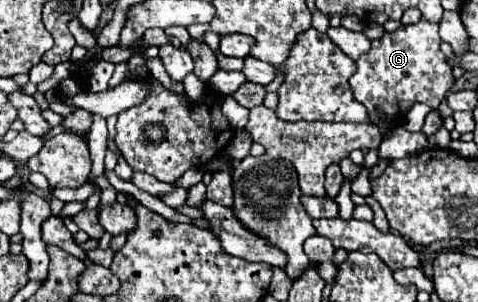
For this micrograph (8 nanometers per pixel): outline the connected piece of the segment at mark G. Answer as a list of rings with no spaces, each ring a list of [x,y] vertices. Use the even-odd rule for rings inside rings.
[[[421,17],[415,25],[401,25],[393,33],[385,31],[383,37],[375,39],[371,49],[363,57],[357,59],[357,63],[355,63],[357,71],[349,77],[349,85],[351,85],[353,97],[361,105],[365,105],[365,109],[369,113],[369,123],[379,125],[379,117],[383,115],[385,121],[389,121],[391,125],[401,125],[405,113],[411,109],[413,103],[425,103],[431,109],[437,109],[441,105],[441,101],[453,87],[455,77],[453,77],[453,67],[447,63],[447,57],[439,49],[441,37],[439,37],[437,29],[439,29],[439,23],[429,23],[425,17]]]

